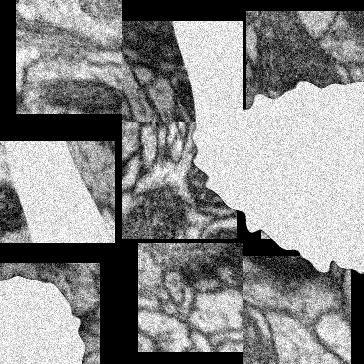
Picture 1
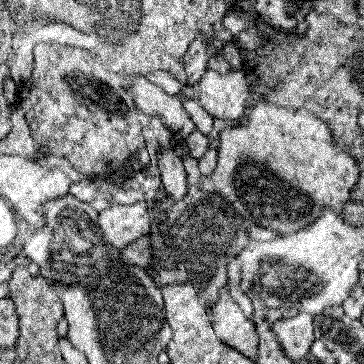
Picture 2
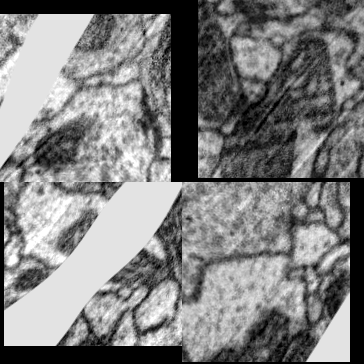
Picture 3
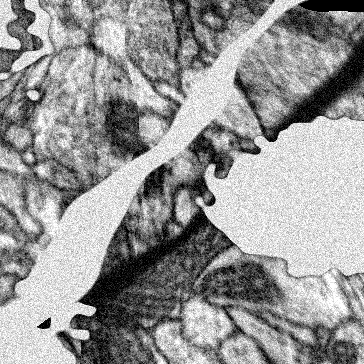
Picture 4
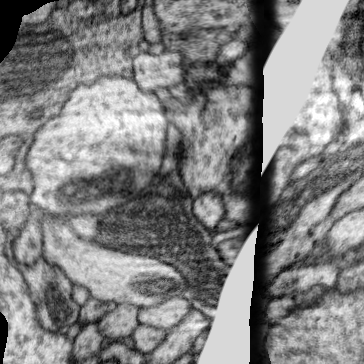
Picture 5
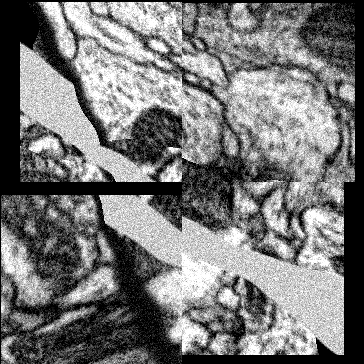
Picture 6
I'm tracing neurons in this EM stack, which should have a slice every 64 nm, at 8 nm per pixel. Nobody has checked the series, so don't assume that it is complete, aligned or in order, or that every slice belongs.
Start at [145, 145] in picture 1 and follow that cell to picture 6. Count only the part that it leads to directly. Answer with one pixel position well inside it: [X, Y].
[172, 175]

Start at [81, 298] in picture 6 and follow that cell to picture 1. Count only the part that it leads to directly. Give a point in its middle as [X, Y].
[258, 287]

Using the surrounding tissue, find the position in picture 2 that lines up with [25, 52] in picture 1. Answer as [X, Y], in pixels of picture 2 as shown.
[34, 36]

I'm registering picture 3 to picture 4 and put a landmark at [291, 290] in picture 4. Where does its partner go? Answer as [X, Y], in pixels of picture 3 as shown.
[66, 238]

